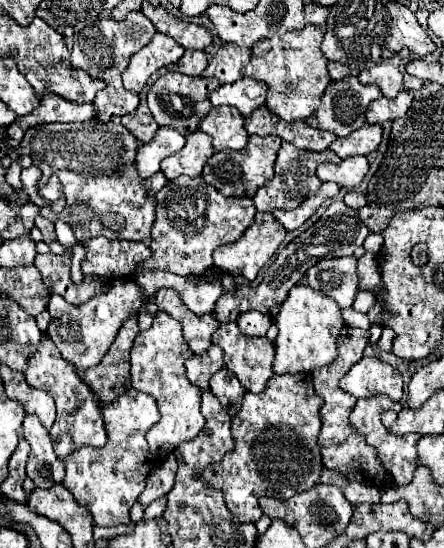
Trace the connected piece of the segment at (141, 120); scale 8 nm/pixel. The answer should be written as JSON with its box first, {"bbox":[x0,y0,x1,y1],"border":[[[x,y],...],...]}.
{"bbox":[122,69,166,143],"border":[[[158,69],[158,71],[148,79],[146,87],[140,91],[140,105],[138,105],[138,109],[122,117],[122,125],[124,125],[136,139],[140,139],[140,143],[152,141],[152,137],[154,137],[154,133],[156,133],[156,129],[158,129],[158,125],[156,125],[156,121],[154,121],[150,109],[146,107],[146,91],[148,91],[148,87],[150,87],[160,75],[164,75],[164,73],[166,73],[166,71]]]}

